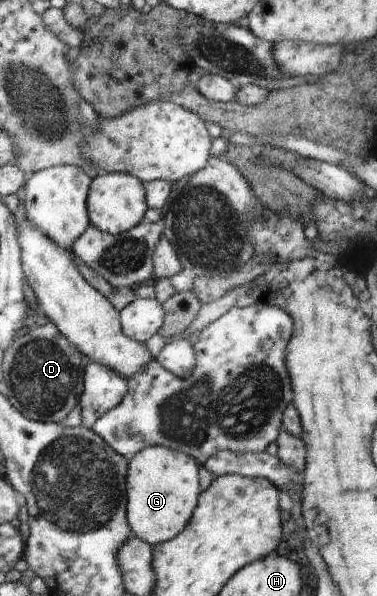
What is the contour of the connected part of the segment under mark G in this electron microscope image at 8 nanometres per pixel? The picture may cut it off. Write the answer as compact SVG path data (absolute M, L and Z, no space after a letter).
M147 446L127 465L127 522L136 538L155 546L176 537L190 521L200 492L197 461L180 450Z

